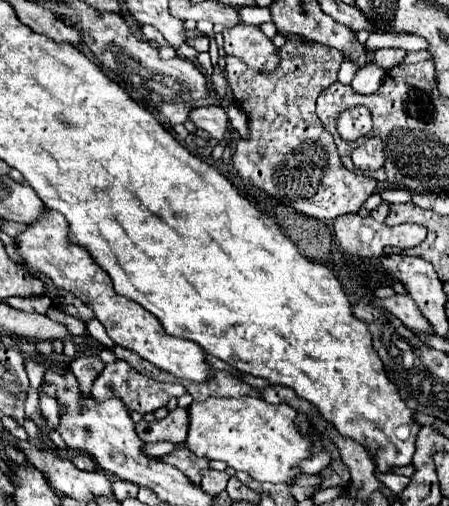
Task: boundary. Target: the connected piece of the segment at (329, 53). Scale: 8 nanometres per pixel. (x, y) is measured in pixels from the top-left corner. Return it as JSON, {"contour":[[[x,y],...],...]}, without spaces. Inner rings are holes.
{"contour":[[[288,41],[282,49],[278,49],[278,53],[280,65],[270,75],[258,73],[242,65],[242,61],[238,61],[236,57],[226,57],[228,85],[232,89],[236,105],[248,117],[248,137],[240,137],[236,141],[232,165],[244,183],[262,189],[272,199],[308,217],[336,219],[344,213],[356,213],[364,205],[364,201],[374,193],[376,179],[350,173],[342,165],[332,135],[324,129],[316,115],[316,99],[328,85],[336,81],[336,73],[340,69],[340,63],[344,61],[344,55],[326,45],[294,45],[294,41]]]}

